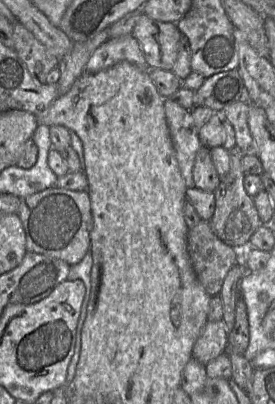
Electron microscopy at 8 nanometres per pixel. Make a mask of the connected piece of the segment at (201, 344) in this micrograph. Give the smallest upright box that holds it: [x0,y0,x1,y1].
[192,320,228,365]

